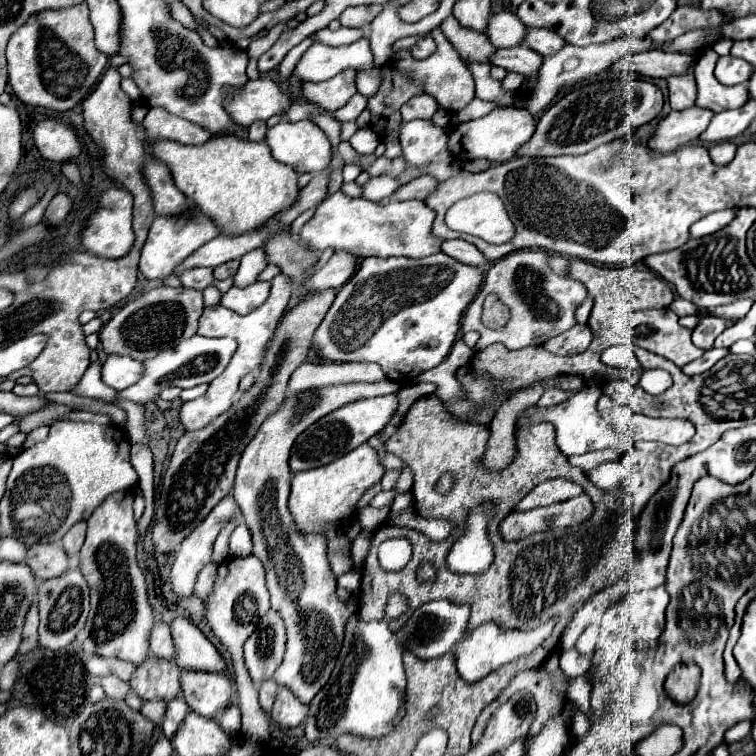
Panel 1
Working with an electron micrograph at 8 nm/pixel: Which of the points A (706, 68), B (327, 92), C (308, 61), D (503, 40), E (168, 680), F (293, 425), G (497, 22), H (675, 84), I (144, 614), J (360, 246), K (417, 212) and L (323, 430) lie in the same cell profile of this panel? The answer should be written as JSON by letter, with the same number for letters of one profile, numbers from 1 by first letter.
{"A":1,"B":2,"C":3,"D":4,"E":5,"F":6,"G":4,"H":7,"I":8,"J":9,"K":9,"L":10}

